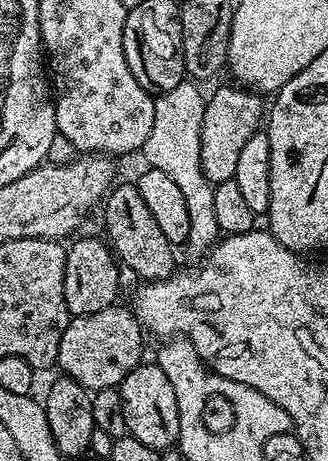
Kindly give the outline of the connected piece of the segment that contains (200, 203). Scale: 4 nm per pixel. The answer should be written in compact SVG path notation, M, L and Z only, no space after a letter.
M185 80L156 99L153 129L141 149L141 156L146 160L144 163L164 171L180 187L181 194L185 195L190 230L187 243L181 250L181 258L189 268L196 268L203 263L221 234L214 216L214 185L205 178L200 164L200 124L204 120L206 97L198 88L194 81Z

